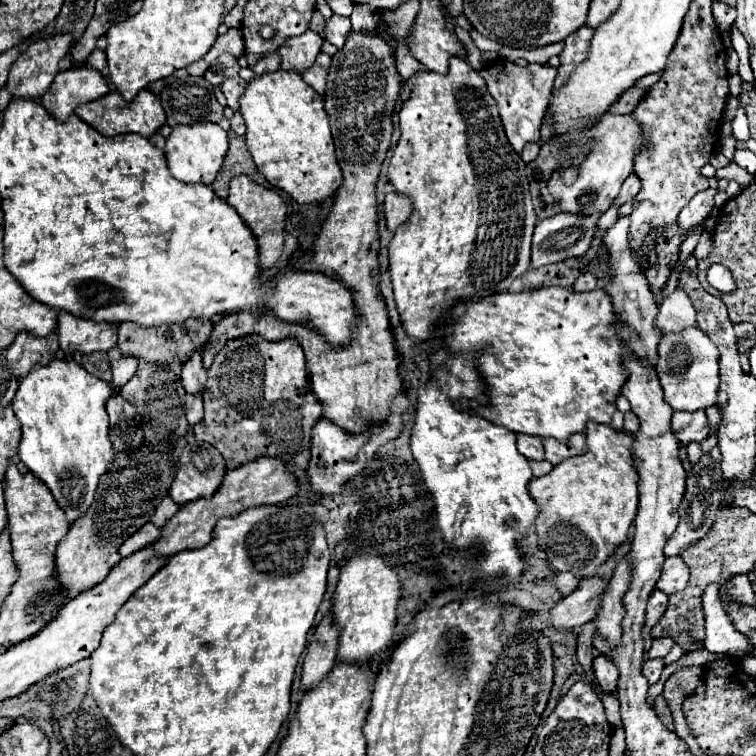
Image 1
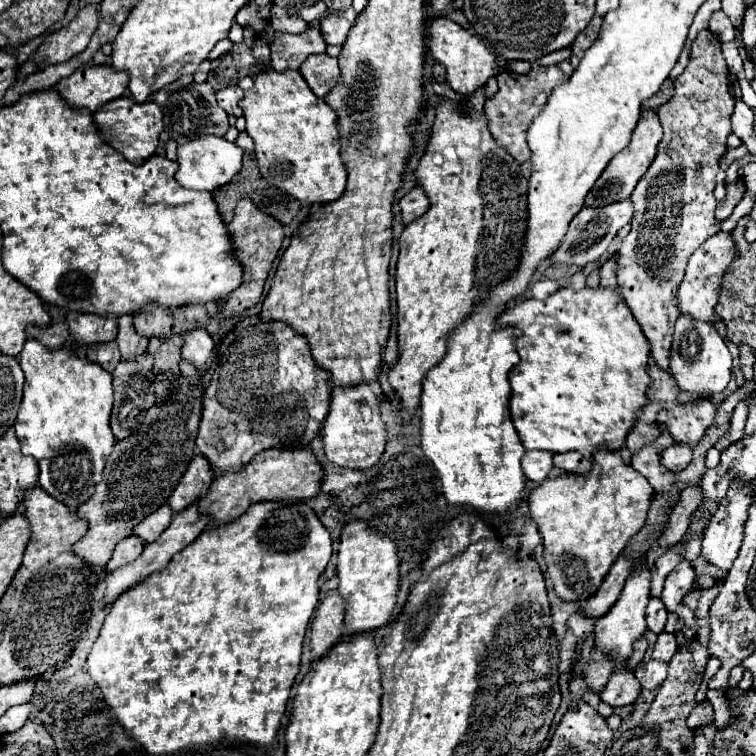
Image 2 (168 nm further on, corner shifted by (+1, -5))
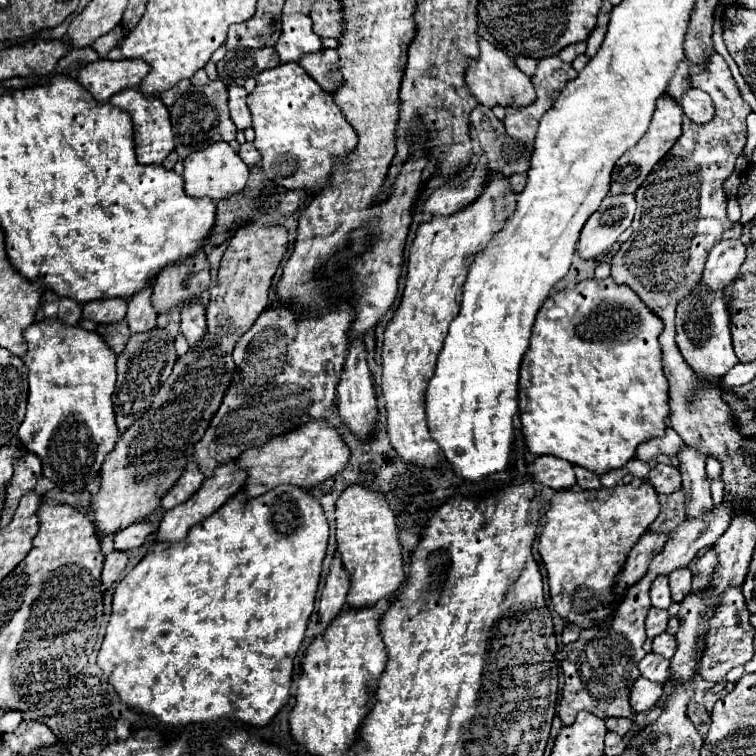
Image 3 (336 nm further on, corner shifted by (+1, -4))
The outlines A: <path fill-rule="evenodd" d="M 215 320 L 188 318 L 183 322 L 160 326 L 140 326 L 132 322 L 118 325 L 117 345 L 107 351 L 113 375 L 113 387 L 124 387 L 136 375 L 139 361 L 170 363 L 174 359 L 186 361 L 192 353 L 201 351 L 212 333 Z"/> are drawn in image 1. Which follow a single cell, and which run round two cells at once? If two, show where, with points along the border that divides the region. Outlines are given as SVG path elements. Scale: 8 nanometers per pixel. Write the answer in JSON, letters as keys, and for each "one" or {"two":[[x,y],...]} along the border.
{"A":{"two":[[118,345],[125,354],[134,356],[139,360]]}}

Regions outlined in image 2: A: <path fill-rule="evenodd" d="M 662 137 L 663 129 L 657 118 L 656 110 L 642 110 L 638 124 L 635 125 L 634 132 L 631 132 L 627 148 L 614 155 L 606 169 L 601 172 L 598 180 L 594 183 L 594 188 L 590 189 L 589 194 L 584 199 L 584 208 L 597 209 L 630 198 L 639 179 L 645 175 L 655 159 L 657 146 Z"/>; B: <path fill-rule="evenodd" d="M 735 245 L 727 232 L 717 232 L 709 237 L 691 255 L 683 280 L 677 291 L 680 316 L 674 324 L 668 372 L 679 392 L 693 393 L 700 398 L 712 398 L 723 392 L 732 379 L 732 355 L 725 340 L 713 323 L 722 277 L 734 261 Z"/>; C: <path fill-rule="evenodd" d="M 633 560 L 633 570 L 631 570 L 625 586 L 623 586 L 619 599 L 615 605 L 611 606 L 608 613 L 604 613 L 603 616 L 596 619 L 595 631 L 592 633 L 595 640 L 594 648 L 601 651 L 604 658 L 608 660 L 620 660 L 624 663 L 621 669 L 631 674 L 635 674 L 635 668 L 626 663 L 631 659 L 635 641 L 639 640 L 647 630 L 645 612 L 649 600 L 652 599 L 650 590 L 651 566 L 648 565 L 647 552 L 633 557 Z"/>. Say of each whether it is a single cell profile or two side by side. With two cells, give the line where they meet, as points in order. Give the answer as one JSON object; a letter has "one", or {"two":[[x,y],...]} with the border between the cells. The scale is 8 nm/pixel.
{"A":"one","B":{"two":[[680,316],[685,314],[695,320],[712,321]]},"C":"one"}

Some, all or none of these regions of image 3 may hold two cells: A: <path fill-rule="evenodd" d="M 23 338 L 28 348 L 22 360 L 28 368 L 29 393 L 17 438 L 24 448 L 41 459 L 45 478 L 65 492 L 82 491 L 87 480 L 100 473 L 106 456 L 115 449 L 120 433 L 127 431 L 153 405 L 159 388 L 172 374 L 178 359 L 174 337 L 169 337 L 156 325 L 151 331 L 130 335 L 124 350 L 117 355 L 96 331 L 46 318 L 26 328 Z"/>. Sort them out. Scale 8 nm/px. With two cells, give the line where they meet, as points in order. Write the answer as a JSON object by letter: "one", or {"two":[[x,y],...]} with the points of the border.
{"A":{"two":[[118,355],[115,361],[116,379],[111,401],[115,425],[120,432]]}}

